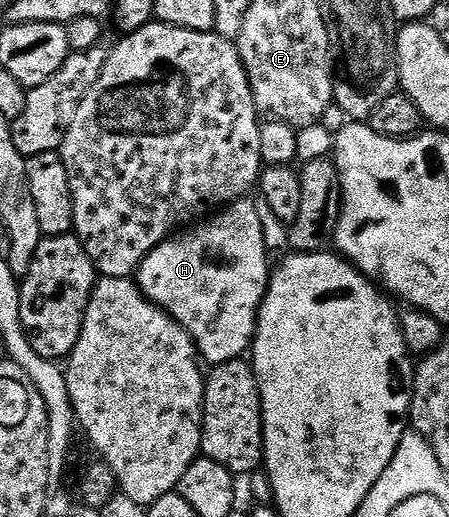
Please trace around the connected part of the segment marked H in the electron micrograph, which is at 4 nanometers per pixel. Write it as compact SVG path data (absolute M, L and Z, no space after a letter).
M248 197L238 198L236 202L218 209L212 216L193 224L198 226L190 230L182 229L177 232L182 234L174 233L166 238L145 257L135 275L142 292L162 310L172 314L197 343L200 357L213 366L241 358L244 350L246 353L252 347L253 335L257 333L257 313L261 310L261 301L265 299L269 287L271 265L269 254L265 251L267 226L264 221L261 223L262 207L249 201Z

